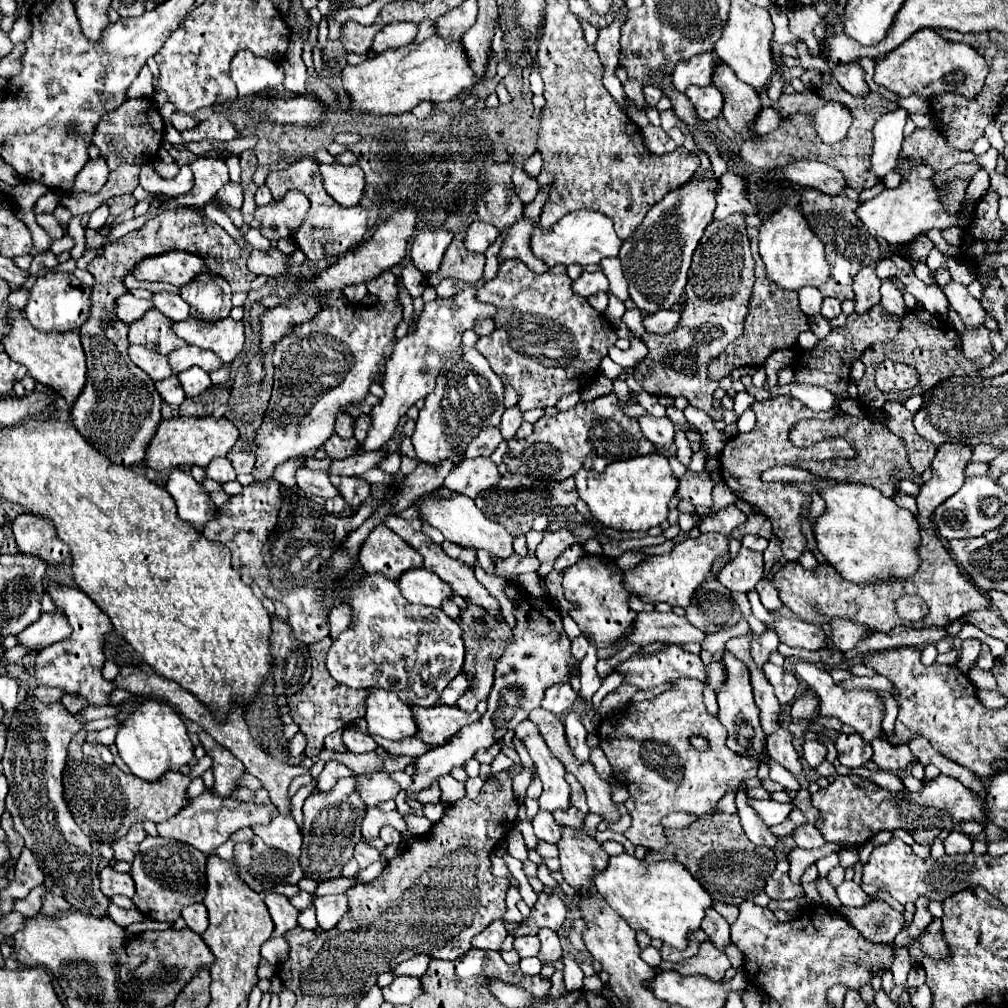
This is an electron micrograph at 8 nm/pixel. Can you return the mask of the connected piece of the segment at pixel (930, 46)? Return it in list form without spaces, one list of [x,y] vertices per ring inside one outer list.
[[[924,28],[876,62],[874,82],[898,94],[900,98],[908,98],[912,94],[930,98],[936,94],[940,96],[940,92],[956,92],[970,100],[980,92],[980,88],[984,88],[986,76],[988,64],[972,46],[948,42],[934,30]]]

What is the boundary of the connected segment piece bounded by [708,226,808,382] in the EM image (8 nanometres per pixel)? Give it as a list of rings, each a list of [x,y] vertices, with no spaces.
[[[748,226],[746,232],[748,232],[750,244],[752,244],[752,256],[754,256],[754,264],[756,264],[756,268],[754,268],[756,284],[752,288],[750,312],[746,316],[742,336],[736,342],[728,344],[728,348],[718,358],[714,358],[710,362],[710,366],[708,366],[708,376],[712,380],[716,380],[716,382],[726,378],[734,368],[764,366],[766,358],[770,356],[770,352],[774,348],[790,348],[790,346],[794,346],[796,340],[798,340],[798,334],[808,330],[808,318],[806,318],[806,314],[802,314],[802,310],[798,306],[798,294],[782,290],[782,288],[776,288],[776,284],[772,284],[766,278],[764,264],[762,264],[760,254],[758,254],[758,228]]]

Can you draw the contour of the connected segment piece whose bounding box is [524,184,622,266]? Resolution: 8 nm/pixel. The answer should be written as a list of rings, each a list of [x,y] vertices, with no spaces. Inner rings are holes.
[[[549,185],[542,186],[541,191],[537,194],[536,198],[526,204],[524,214],[534,222],[534,232],[532,232],[532,252],[536,258],[544,260],[548,266],[570,266],[570,264],[598,264],[602,258],[616,258],[622,238],[614,232],[612,220],[608,220],[608,216],[592,212],[592,210],[578,210],[572,212],[568,216],[564,216],[558,224],[552,226],[552,230],[542,230],[539,224],[540,208],[543,207],[545,201],[543,197],[549,196]]]

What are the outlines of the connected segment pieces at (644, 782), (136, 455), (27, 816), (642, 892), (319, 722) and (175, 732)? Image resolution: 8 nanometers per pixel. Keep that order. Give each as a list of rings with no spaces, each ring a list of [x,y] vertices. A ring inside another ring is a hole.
[[[674,680],[672,684],[670,690],[652,700],[606,716],[598,726],[600,748],[612,766],[612,776],[624,782],[636,802],[632,826],[624,836],[634,846],[644,846],[646,850],[664,850],[668,844],[666,828],[660,824],[662,816],[672,812],[686,812],[696,818],[712,816],[720,798],[738,790],[744,780],[758,774],[758,762],[728,750],[720,720],[710,716],[702,702],[706,684],[700,680]],[[692,734],[704,736],[710,748],[706,752],[692,748]]]
[[[194,208],[168,210],[142,228],[122,236],[120,240],[102,246],[100,254],[90,262],[88,272],[94,276],[90,316],[80,328],[80,338],[86,354],[88,380],[72,406],[72,418],[78,432],[108,460],[120,466],[132,466],[142,462],[144,448],[154,436],[160,416],[160,394],[156,392],[154,380],[128,356],[128,324],[116,320],[116,298],[126,294],[124,278],[132,274],[136,264],[144,258],[160,256],[164,252],[182,250],[200,258],[212,258],[218,262],[232,262],[240,258],[240,248],[232,236],[228,236],[208,216],[198,214]]]
[[[20,702],[12,720],[12,730],[6,736],[6,752],[2,758],[4,776],[8,778],[10,790],[6,796],[6,812],[10,812],[14,820],[16,832],[26,840],[26,846],[36,856],[40,870],[54,880],[58,888],[62,888],[68,904],[78,912],[88,912],[90,916],[108,916],[110,900],[100,892],[100,876],[98,876],[98,856],[92,850],[92,842],[78,824],[72,820],[72,812],[68,812],[68,804],[64,800],[64,768],[68,756],[68,742],[82,728],[80,722],[60,704],[40,704],[40,702]]]
[[[630,854],[612,856],[608,870],[594,878],[594,886],[634,930],[644,930],[650,938],[660,938],[680,952],[688,946],[690,934],[700,930],[706,910],[714,908],[714,900],[704,886],[676,862],[646,862]]]
[[[340,604],[336,608],[332,608],[332,612],[328,614],[328,628],[330,628],[330,634],[312,644],[308,650],[312,654],[312,678],[308,682],[308,686],[298,692],[296,696],[290,696],[290,702],[288,702],[288,708],[290,708],[290,714],[292,714],[292,720],[300,726],[300,732],[306,736],[308,744],[306,744],[306,750],[304,750],[304,758],[318,758],[320,750],[324,748],[324,738],[332,732],[338,732],[338,730],[346,730],[350,724],[354,724],[356,720],[364,718],[364,698],[366,698],[366,690],[354,690],[354,688],[348,688],[336,680],[332,680],[330,672],[326,670],[324,666],[324,660],[326,660],[326,652],[328,648],[332,646],[332,642],[338,638],[338,634],[348,628],[350,624],[350,618],[352,618],[352,612],[350,612],[350,606],[348,604]]]
[[[158,700],[142,702],[126,718],[124,726],[116,734],[116,746],[130,772],[142,780],[160,780],[164,772],[178,770],[180,766],[194,762],[194,746],[188,738],[186,724],[172,706]]]

